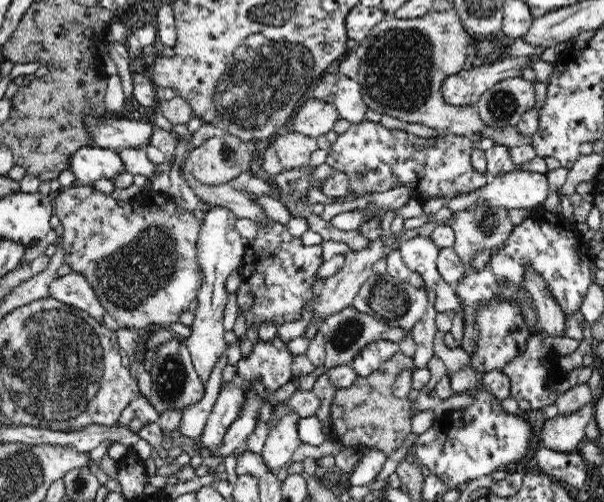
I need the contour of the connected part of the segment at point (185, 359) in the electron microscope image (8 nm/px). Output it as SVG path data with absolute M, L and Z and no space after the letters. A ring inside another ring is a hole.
M175 333L171 339L157 346L153 357L155 359L153 359L154 362L149 371L153 385L150 403L152 403L159 414L167 411L167 409L184 410L187 405L193 405L193 403L197 403L203 397L205 392L204 384L193 367L185 338Z

